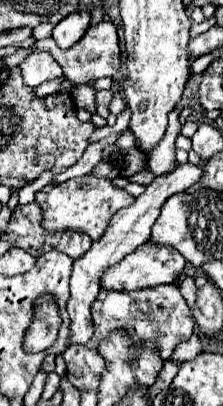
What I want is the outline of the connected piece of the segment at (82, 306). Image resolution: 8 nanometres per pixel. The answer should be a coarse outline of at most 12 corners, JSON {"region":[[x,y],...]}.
{"region":[[198,165],[156,177],[74,261],[70,343],[88,343],[98,279],[150,241],[164,201],[200,179]]}

